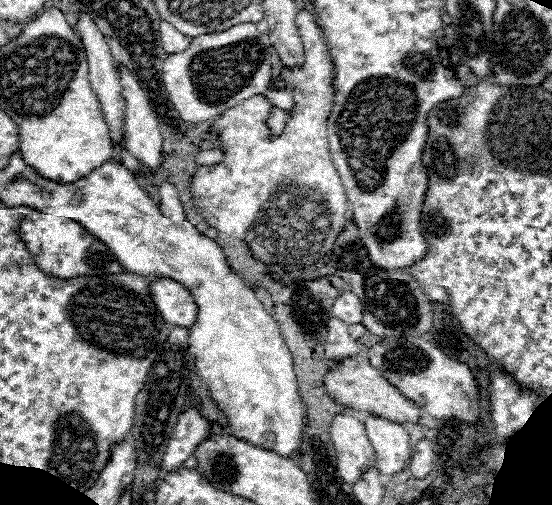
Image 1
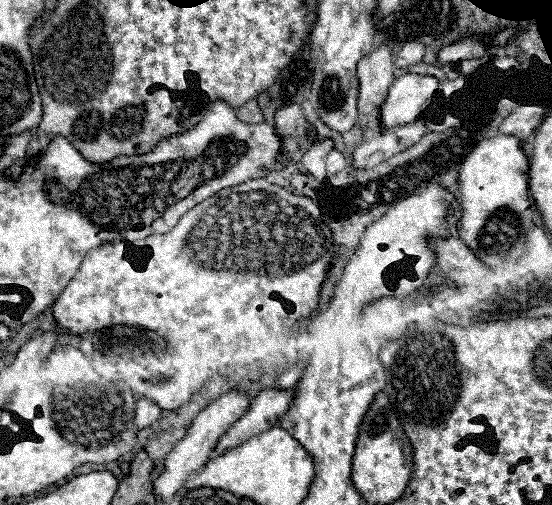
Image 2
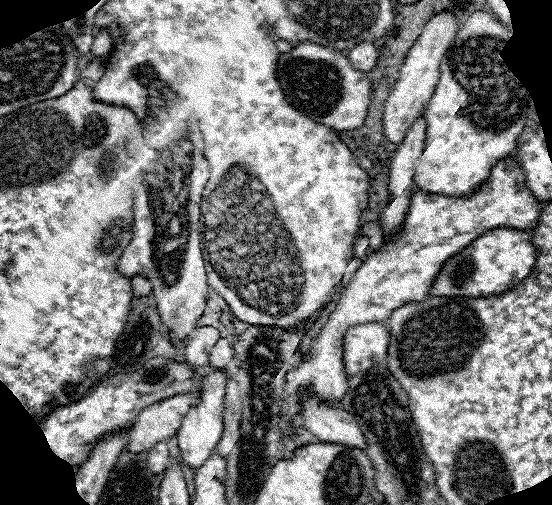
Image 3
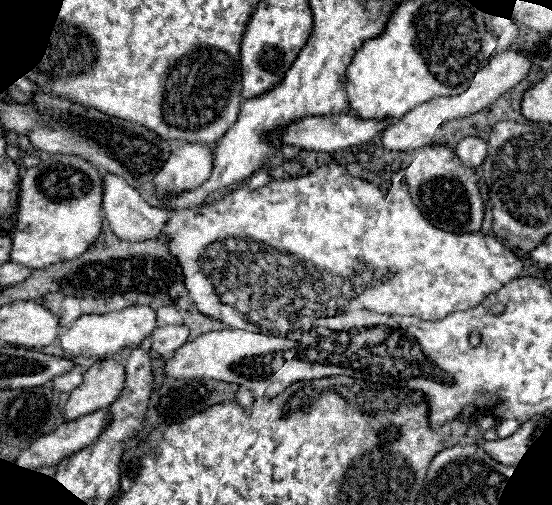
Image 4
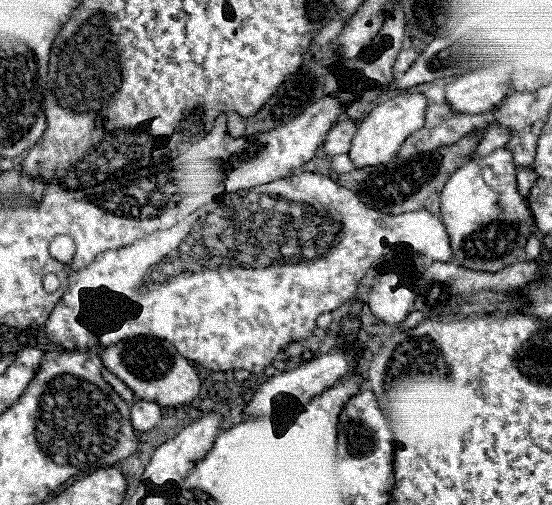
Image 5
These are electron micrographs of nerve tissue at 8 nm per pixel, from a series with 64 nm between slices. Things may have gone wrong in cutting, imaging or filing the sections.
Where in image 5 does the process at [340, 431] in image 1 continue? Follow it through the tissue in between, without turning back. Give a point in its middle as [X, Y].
[482, 90]

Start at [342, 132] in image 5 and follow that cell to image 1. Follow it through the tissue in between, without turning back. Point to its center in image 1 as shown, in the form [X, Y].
[346, 306]

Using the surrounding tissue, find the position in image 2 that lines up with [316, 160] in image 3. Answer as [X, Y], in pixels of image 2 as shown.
[205, 331]

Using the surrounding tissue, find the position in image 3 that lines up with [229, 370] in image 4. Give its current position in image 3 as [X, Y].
[168, 291]

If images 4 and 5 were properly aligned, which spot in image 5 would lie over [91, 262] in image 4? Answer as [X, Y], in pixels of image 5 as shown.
[438, 177]

